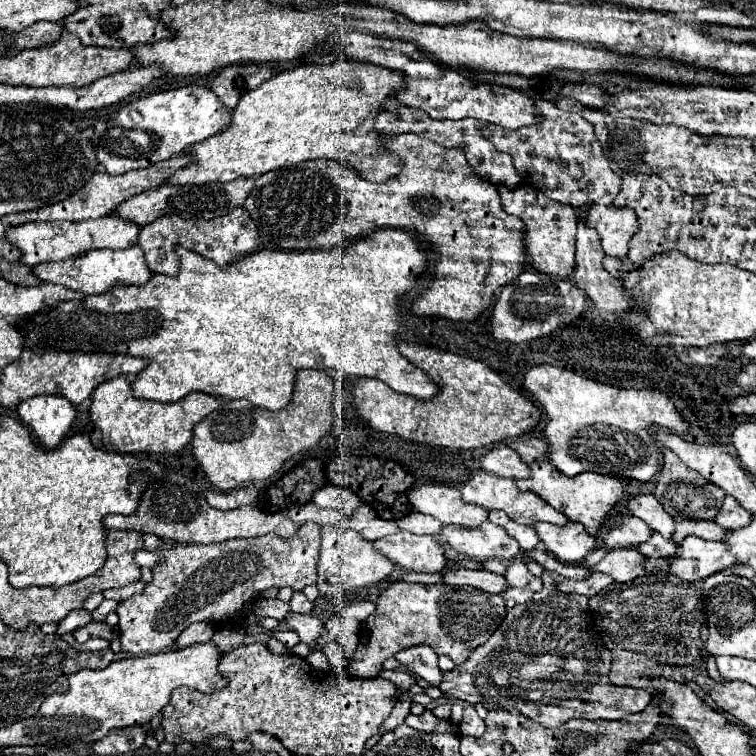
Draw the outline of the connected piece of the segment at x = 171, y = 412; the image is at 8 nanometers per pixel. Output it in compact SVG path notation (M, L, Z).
M128 377L108 379L100 383L92 393L90 419L96 429L100 429L104 441L112 445L116 453L176 453L186 447L192 437L192 427L206 417L210 411L220 407L220 399L206 393L192 393L176 403L156 403L148 399L134 399L130 391Z

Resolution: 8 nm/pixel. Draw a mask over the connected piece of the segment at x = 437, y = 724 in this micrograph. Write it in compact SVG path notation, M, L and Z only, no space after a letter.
M428 709L420 717L410 713L406 717L406 725L412 727L412 729L418 729L418 731L424 731L424 733L436 733L436 731L450 731L450 733L454 733L458 729L450 721L442 721L442 719L434 717L434 713L428 711Z

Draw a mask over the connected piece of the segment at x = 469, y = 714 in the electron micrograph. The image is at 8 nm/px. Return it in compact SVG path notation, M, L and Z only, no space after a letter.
M468 705L464 709L464 719L460 723L460 733L462 735L472 735L472 737L480 737L486 731L486 723L478 717L476 709L472 705Z

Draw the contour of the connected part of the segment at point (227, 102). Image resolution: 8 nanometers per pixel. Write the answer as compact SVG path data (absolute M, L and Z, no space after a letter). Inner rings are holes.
M230 65L218 73L218 79L212 83L212 93L222 101L224 107L234 109L244 93L256 89L264 79L272 75L270 65ZM266 71L266 77L264 77Z

